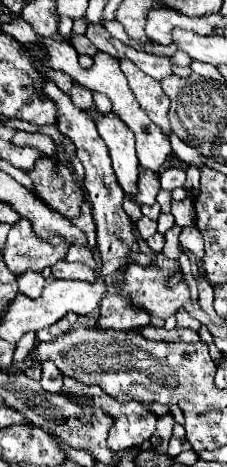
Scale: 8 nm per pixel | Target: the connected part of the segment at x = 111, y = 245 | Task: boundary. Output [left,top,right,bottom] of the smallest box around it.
[44,81,138,275]

